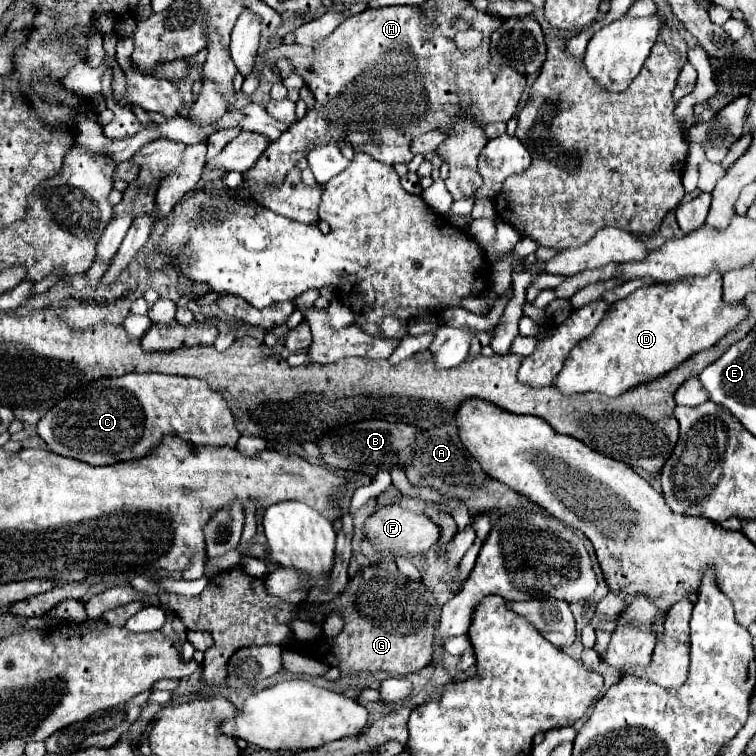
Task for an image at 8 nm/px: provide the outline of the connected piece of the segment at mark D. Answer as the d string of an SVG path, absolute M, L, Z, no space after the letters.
M718 270L704 278L690 278L686 282L680 278L680 282L638 288L624 300L614 302L592 336L572 348L552 384L564 396L584 392L620 396L638 384L668 374L696 352L708 350L742 322L746 314L742 304L724 304Z

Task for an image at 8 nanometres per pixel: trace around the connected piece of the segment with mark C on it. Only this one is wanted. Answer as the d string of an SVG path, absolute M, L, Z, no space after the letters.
M136 372L120 378L98 378L84 390L76 390L38 420L36 432L48 450L92 466L142 458L166 434L184 432L184 440L196 446L232 448L240 438L226 400L204 380Z

